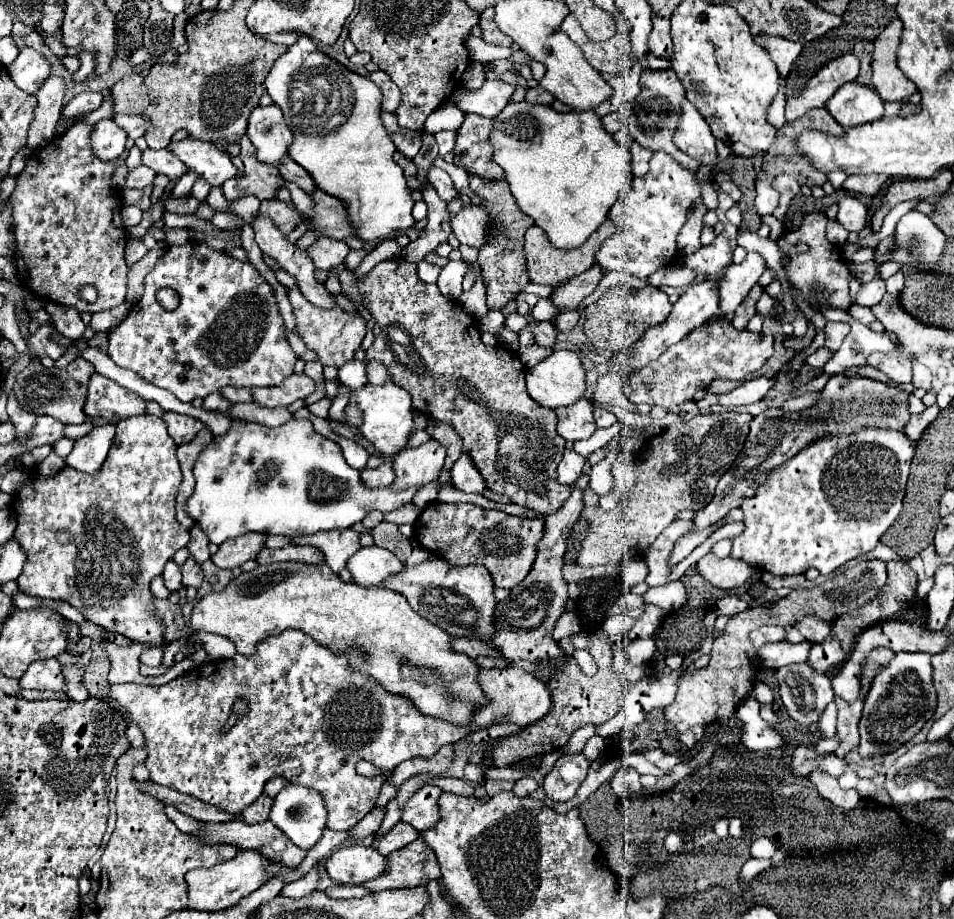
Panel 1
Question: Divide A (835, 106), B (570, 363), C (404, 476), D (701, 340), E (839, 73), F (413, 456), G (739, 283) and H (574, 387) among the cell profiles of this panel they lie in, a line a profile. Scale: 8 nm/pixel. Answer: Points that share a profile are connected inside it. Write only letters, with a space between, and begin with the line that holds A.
A
B H
C F
D
E
G

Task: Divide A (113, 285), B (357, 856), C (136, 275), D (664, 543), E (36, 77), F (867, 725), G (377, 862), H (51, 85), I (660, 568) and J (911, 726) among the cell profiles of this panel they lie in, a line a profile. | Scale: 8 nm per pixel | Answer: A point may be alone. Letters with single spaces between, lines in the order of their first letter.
A
B G
C
D I
E
F J
H

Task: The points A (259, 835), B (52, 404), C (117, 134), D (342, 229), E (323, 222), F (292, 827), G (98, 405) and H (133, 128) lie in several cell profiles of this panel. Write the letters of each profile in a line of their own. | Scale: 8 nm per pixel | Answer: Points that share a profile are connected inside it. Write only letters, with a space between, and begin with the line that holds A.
A
B
C
D E
F
G
H

